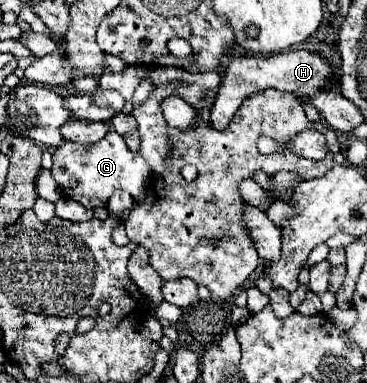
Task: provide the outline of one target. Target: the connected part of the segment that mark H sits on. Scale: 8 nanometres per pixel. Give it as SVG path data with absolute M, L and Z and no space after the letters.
M289 50L289 52L281 52L281 54L247 54L247 56L233 56L229 60L229 64L225 66L225 74L219 86L219 94L217 94L217 102L211 110L211 124L217 130L223 130L229 120L235 116L235 112L239 110L239 106L255 92L263 90L263 88L277 88L281 92L291 92L291 94L299 94L299 96L313 96L315 92L319 92L325 84L327 78L331 74L329 64L317 56L315 52L307 52L307 50Z

